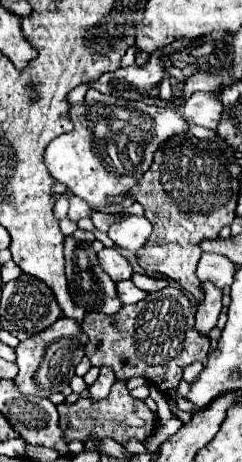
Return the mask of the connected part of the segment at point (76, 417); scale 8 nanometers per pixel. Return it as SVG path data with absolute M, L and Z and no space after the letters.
M117 380L103 400L83 400L79 398L75 404L59 404L59 426L63 428L67 442L71 440L85 440L85 436L95 438L113 438L123 440L123 444L131 438L137 438L139 442L145 442L145 438L155 430L157 426L157 414L153 414L143 400L137 400L129 394L125 380Z

